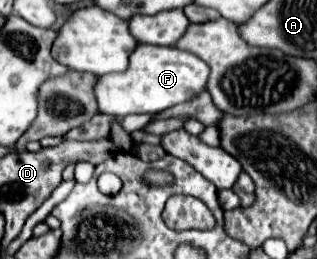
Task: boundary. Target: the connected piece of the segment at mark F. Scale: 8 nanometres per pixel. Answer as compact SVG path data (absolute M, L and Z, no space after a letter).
M138 45L130 55L130 67L124 73L102 75L96 85L100 113L126 117L134 113L160 113L178 103L186 103L206 91L210 67L192 53L178 47Z

